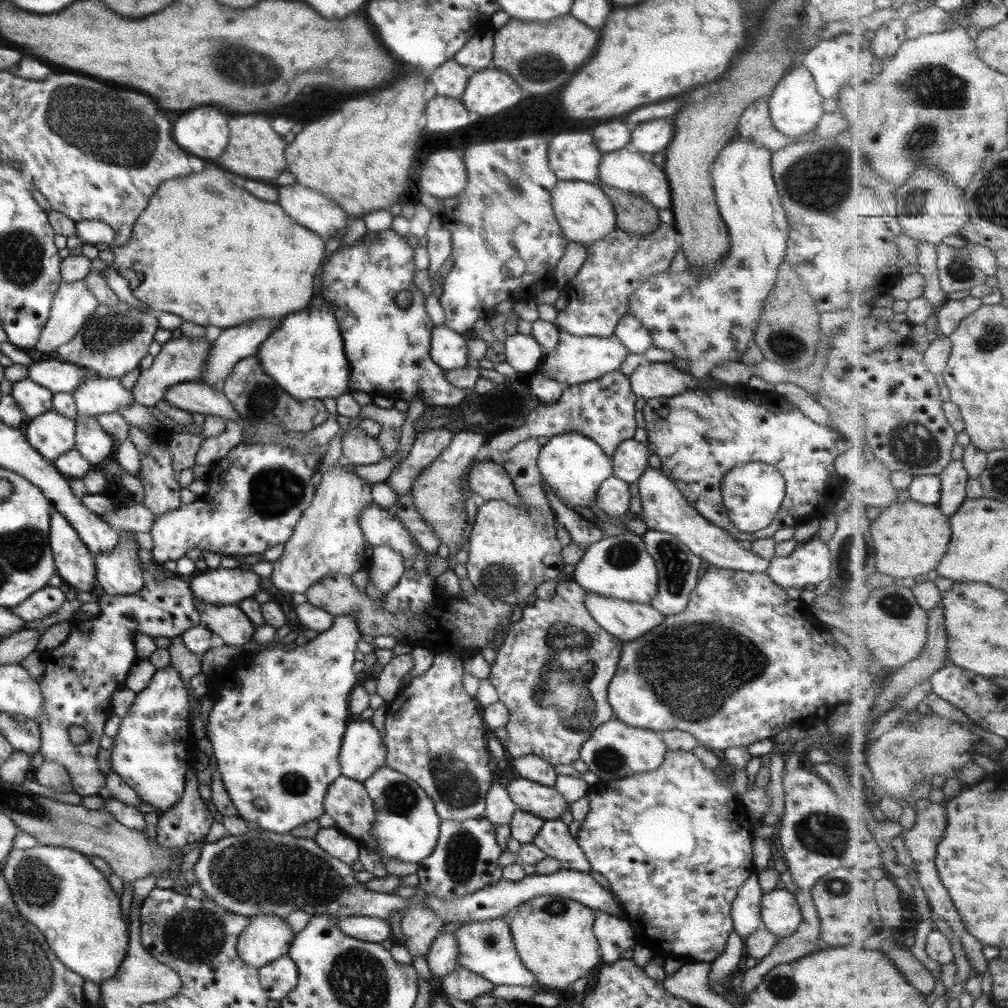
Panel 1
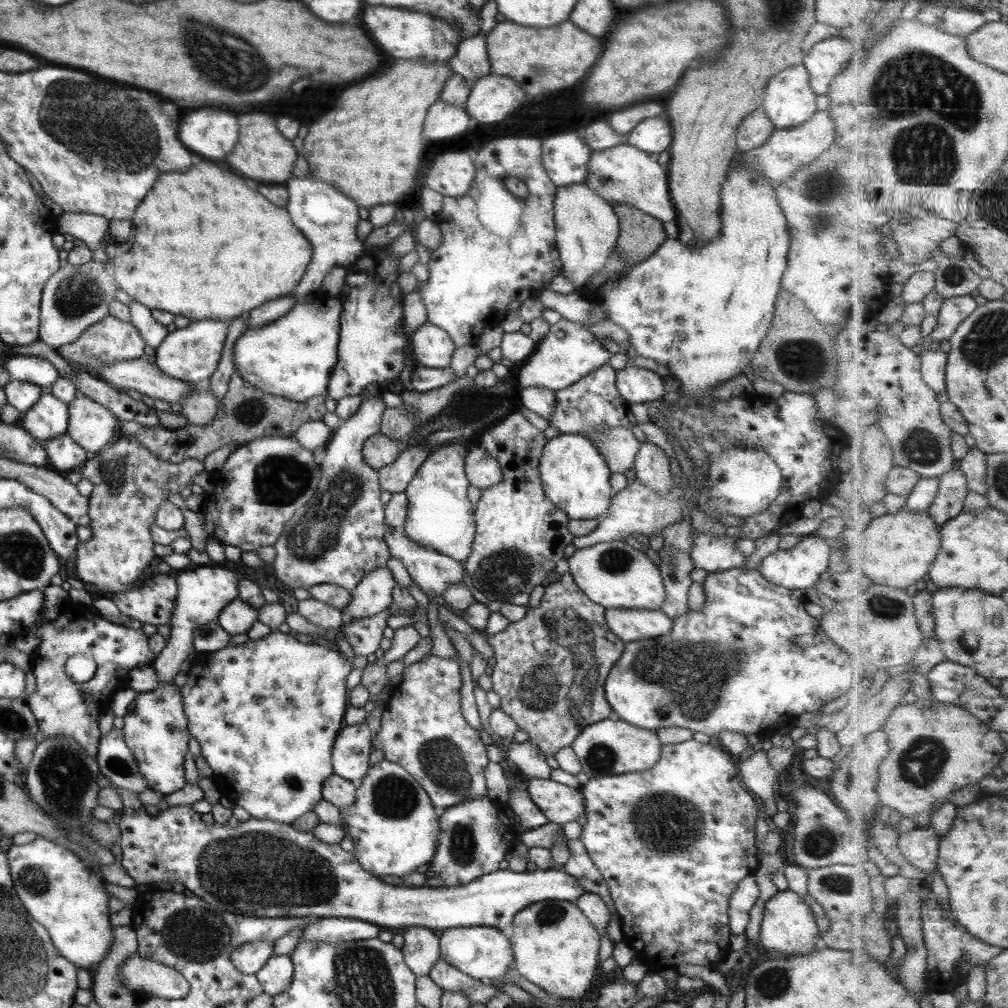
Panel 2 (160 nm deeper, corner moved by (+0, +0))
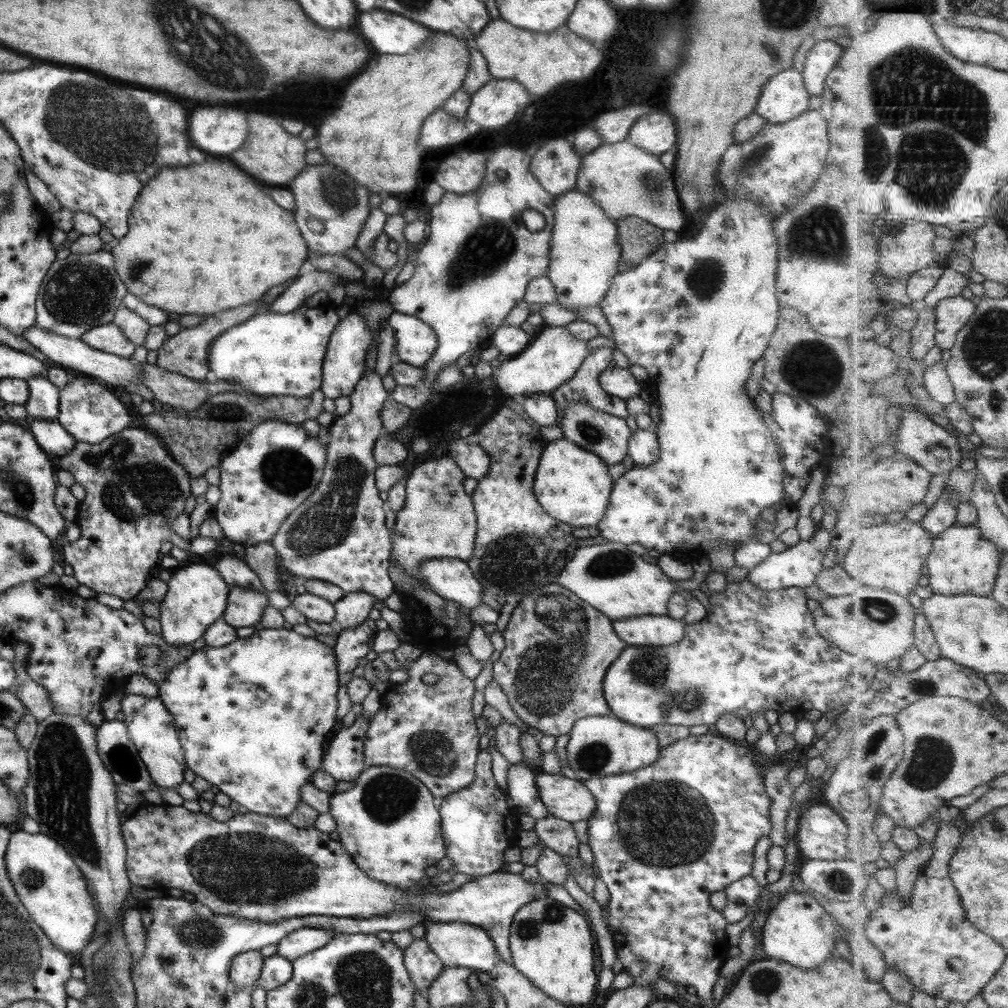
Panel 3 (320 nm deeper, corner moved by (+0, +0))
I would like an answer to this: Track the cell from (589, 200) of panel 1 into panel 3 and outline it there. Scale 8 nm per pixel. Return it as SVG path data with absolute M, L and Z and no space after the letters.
M573 190L554 199L552 227L546 276L553 285L555 302L569 311L581 309L581 307L598 307L599 301L604 298L607 289L611 286L612 278L618 273L620 247L614 221L607 218L587 195Z

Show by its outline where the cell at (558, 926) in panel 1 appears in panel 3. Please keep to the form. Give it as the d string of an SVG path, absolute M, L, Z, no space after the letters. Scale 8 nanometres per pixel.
M547 896L532 899L515 911L508 947L513 966L545 996L565 1006L591 1000L598 982L593 970L593 936L583 915Z

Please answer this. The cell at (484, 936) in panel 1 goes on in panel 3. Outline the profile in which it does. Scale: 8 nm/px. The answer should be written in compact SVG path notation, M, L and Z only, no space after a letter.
M424 922L422 939L431 952L441 961L443 967L465 967L471 972L486 972L492 975L494 962L497 961L493 941L477 926L463 922Z

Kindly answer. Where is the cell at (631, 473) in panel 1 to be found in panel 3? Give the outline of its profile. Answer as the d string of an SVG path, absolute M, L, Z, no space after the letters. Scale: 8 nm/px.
M567 403L562 412L559 427L563 439L575 443L586 452L595 454L595 457L598 457L608 467L620 463L627 456L627 441L631 436L631 430L624 418L604 413L585 403Z

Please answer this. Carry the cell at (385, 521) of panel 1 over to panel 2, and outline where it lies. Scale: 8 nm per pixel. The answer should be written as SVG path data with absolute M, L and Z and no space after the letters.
M391 529L384 532L384 541L388 544L390 556L394 556L401 561L401 564L406 568L411 580L417 584L421 592L425 596L431 598L430 594L442 596L442 592L454 582L462 582L463 578L463 563L453 560L452 558L443 556L430 548L425 548L412 540L409 540L404 534L402 529Z

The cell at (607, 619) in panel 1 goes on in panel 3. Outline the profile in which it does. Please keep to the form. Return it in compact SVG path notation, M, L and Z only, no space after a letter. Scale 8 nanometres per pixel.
M635 616L612 622L614 633L627 644L675 645L684 637L685 623L663 616Z

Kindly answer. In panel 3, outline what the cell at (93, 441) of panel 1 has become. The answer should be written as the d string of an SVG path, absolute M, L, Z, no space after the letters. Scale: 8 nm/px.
M83 374L73 375L66 382L66 385L58 388L57 410L56 421L76 442L85 442L89 445L103 442L107 435L129 427L129 422L131 422L129 412L113 395L113 390Z

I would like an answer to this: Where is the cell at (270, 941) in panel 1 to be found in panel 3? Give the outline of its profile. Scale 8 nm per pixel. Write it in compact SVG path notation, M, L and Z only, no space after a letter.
M257 950L234 956L227 970L227 979L239 988L254 986L262 969L262 958Z

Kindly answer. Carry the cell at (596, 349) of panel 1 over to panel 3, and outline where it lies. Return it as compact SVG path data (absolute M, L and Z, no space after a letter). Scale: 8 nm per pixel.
M545 326L519 354L499 362L489 377L498 391L510 398L514 395L525 397L533 393L550 394L562 382L573 376L576 366L588 355L591 348L585 347L585 344L585 340L573 338L564 326Z

